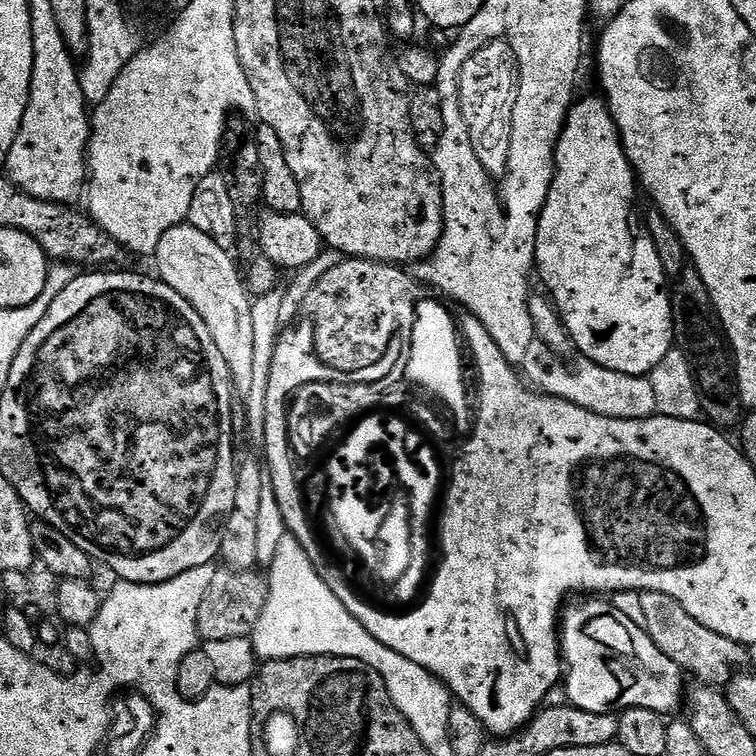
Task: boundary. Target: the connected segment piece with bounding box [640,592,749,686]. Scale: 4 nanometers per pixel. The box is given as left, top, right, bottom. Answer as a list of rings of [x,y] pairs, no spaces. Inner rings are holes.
[[[641,592],[643,627],[648,637],[656,643],[658,650],[666,654],[685,673],[697,676],[697,681],[708,686],[720,686],[725,683],[748,660],[749,649],[745,645],[734,642],[730,638],[722,638],[722,634],[714,634],[714,630],[706,630],[702,622],[690,618],[686,610],[674,598],[657,592]]]

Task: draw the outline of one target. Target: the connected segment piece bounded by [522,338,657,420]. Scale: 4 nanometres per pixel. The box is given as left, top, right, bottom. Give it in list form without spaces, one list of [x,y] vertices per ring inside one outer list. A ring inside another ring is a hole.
[[[538,338],[530,342],[522,365],[522,376],[535,391],[582,406],[594,414],[623,420],[645,420],[657,415],[654,386],[648,376],[631,376],[606,370],[594,362],[581,359],[580,364],[567,364],[565,357]]]

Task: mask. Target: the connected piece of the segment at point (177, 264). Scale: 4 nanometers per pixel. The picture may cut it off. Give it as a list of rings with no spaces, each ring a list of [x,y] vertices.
[[[187,222],[166,230],[154,253],[156,268],[160,271],[157,272],[159,279],[169,284],[178,294],[182,294],[182,298],[186,298],[186,302],[194,306],[202,322],[206,322],[206,330],[210,330],[210,338],[214,338],[214,346],[218,346],[218,354],[222,354],[222,362],[226,362],[230,370],[235,391],[244,394],[251,386],[253,377],[254,327],[251,318],[253,301],[249,297],[248,289],[244,287],[241,269],[236,269],[236,264],[230,257],[232,257],[230,252],[218,246],[214,238]]]

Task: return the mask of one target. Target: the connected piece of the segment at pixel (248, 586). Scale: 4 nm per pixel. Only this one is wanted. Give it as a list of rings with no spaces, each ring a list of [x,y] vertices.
[[[216,570],[212,573],[210,590],[206,590],[206,598],[202,598],[202,606],[198,606],[198,622],[196,636],[201,641],[221,640],[222,638],[251,637],[258,618],[262,618],[262,610],[268,597],[268,577],[259,571],[234,572]]]

